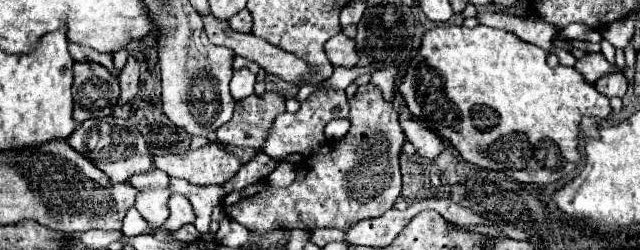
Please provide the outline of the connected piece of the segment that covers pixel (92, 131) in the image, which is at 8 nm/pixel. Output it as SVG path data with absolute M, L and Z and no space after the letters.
M113 115L109 117L101 117L101 119L89 119L83 123L77 123L75 131L69 135L67 143L79 151L83 157L87 157L95 167L99 167L103 173L109 175L111 181L115 183L123 183L127 181L133 173L141 173L141 171L149 171L153 169L153 161L151 161L151 153L149 147L143 139L143 135L139 133L139 129L135 125L131 125L125 119L117 119Z

